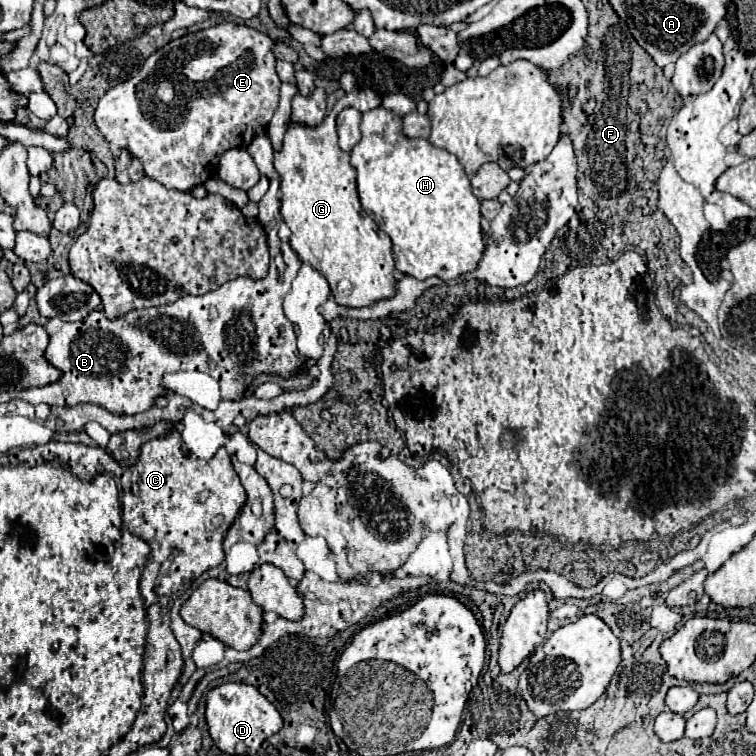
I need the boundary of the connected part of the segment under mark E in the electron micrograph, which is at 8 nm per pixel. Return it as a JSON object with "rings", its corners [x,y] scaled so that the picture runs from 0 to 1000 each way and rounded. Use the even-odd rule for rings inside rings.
{"rings":[[[296,29],[275,40],[246,45],[206,66],[185,90],[185,95],[167,108],[146,116],[130,135],[124,161],[148,193],[148,198],[172,198],[190,220],[196,235],[209,238],[220,249],[254,251],[267,246],[288,228],[294,201],[304,196],[325,196],[341,177],[349,177],[360,151],[368,143],[370,106],[362,90],[362,53],[352,45]]]}

